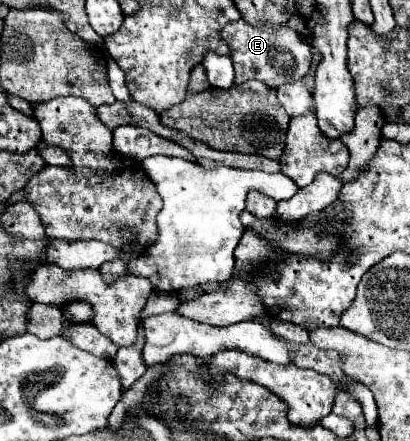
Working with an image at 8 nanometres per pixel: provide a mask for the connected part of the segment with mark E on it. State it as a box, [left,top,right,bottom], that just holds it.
[220,18,312,88]

